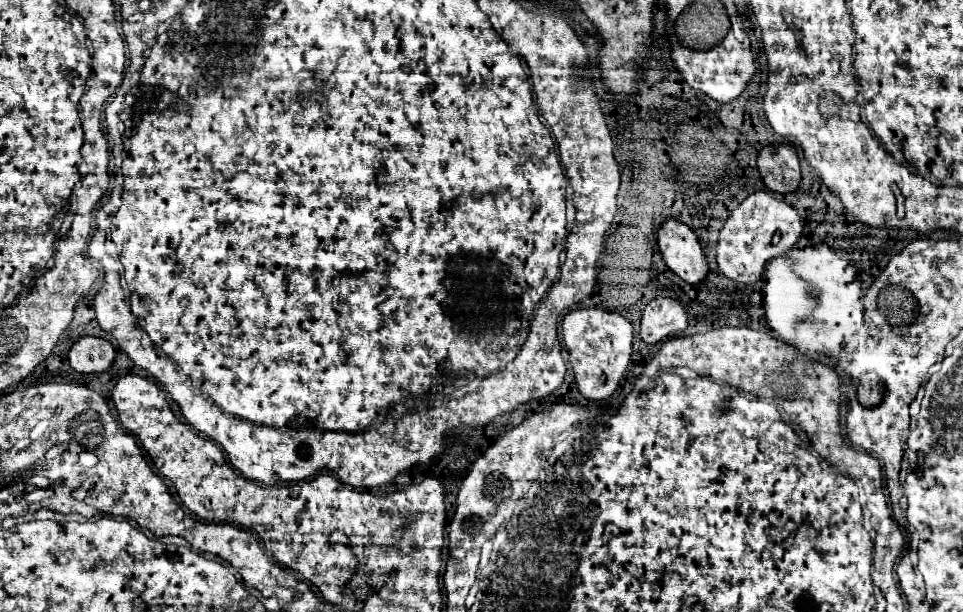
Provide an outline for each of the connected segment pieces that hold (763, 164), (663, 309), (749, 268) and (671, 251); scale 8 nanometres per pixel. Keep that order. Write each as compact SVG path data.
M764 146L758 156L758 170L772 192L788 194L796 192L800 186L800 162L794 146Z
M654 298L642 314L640 338L646 344L666 340L670 334L682 332L688 326L684 306L674 298Z
M766 192L750 194L746 200L740 202L736 210L732 210L720 230L716 246L716 262L720 272L734 282L752 284L760 280L764 264L770 258L784 256L798 242L802 228L804 226L798 212L786 202L776 200L772 194Z
M670 218L656 230L658 250L666 266L688 284L698 284L708 274L706 256L696 234L682 222Z

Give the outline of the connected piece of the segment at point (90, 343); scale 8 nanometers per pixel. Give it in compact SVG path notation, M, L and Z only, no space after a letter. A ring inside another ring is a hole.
M94 336L80 338L68 354L70 366L82 374L100 374L112 366L114 358L116 358L114 346L104 338Z

